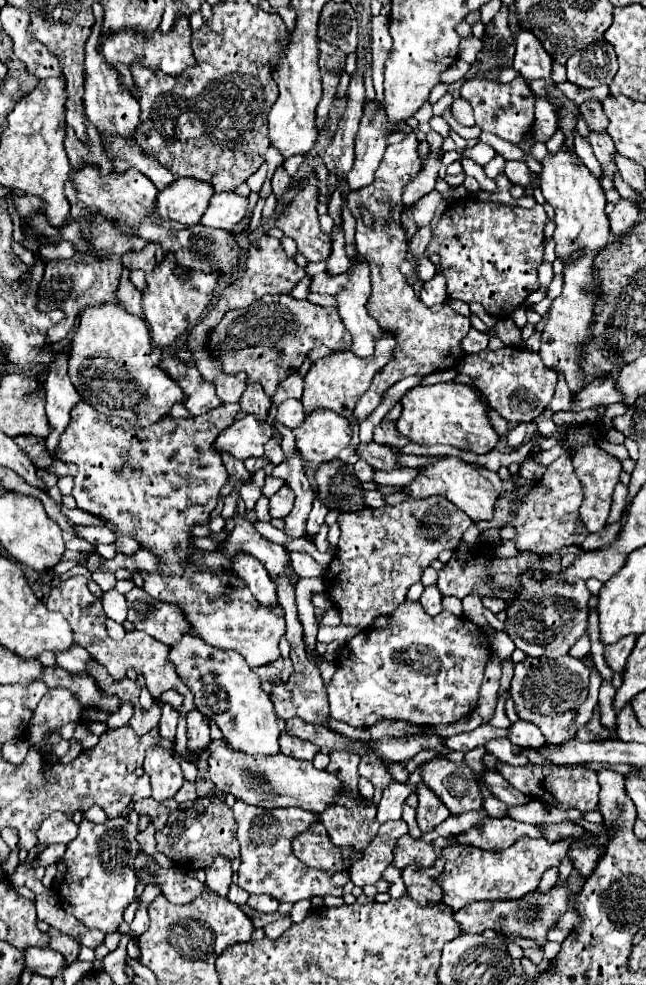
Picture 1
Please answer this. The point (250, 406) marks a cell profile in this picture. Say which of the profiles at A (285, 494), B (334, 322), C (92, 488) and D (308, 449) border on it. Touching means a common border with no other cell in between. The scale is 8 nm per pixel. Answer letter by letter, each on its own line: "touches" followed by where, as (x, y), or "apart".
A: apart
B: touches (261, 386)
C: touches (238, 410)
D: apart

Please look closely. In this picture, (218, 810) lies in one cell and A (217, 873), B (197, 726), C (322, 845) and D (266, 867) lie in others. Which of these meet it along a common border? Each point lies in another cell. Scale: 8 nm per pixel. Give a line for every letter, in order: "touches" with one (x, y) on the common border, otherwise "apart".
A: touches (218, 856)
B: apart
C: apart
D: touches (235, 831)

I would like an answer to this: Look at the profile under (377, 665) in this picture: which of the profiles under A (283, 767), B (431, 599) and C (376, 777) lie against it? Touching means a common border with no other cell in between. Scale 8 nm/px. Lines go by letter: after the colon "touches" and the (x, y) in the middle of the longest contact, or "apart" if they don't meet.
A: apart
B: touches (426, 611)
C: apart

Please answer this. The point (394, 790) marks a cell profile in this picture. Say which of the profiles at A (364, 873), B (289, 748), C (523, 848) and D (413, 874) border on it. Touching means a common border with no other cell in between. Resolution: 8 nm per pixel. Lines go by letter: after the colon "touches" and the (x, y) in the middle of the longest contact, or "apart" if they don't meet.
A: touches (390, 820)
B: apart
C: apart
D: apart

